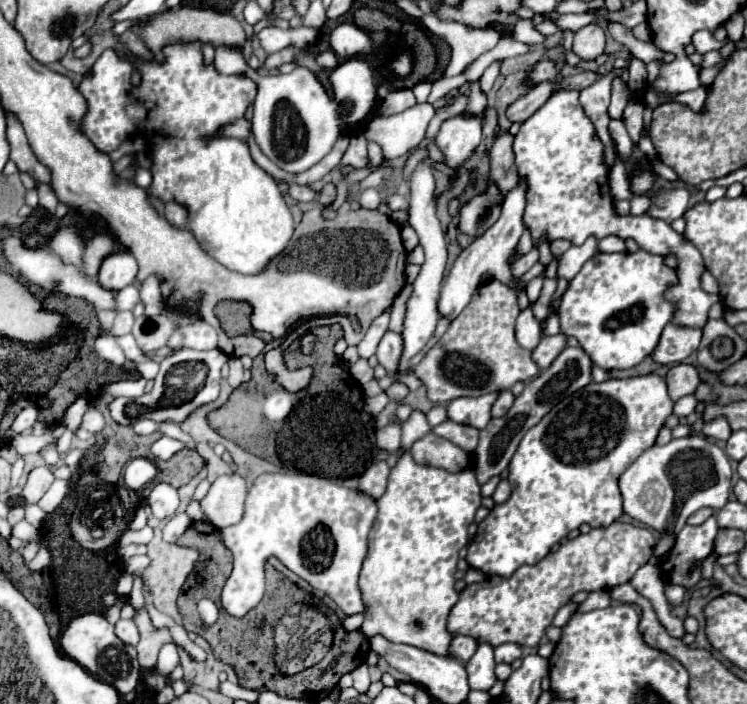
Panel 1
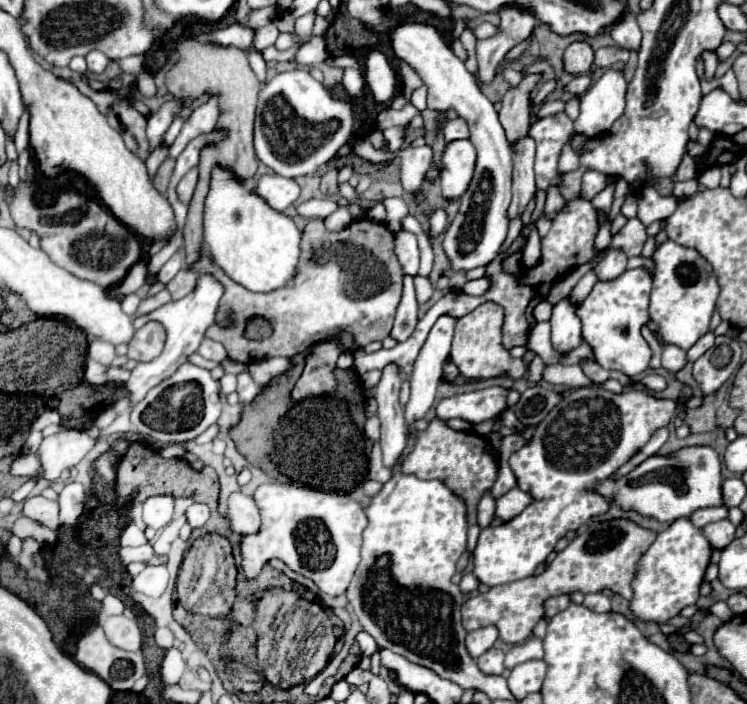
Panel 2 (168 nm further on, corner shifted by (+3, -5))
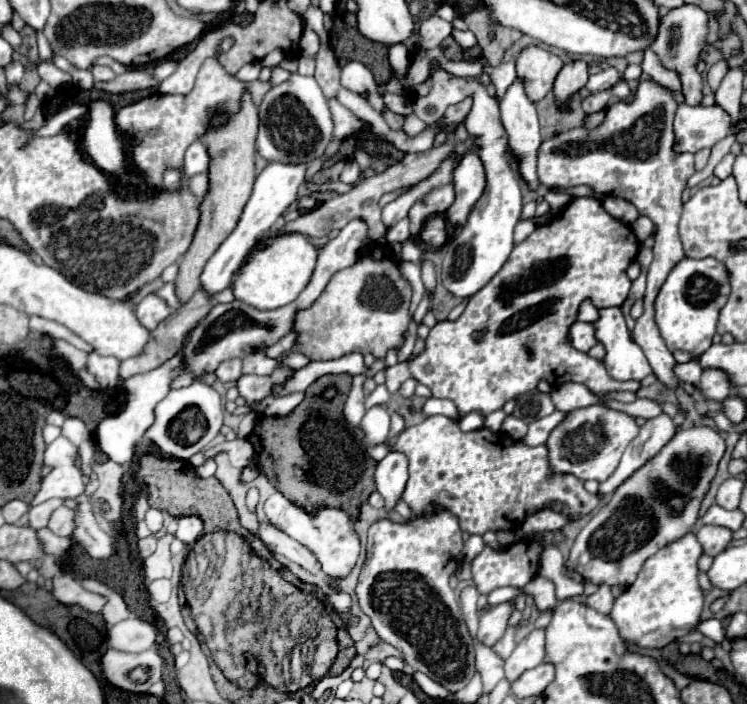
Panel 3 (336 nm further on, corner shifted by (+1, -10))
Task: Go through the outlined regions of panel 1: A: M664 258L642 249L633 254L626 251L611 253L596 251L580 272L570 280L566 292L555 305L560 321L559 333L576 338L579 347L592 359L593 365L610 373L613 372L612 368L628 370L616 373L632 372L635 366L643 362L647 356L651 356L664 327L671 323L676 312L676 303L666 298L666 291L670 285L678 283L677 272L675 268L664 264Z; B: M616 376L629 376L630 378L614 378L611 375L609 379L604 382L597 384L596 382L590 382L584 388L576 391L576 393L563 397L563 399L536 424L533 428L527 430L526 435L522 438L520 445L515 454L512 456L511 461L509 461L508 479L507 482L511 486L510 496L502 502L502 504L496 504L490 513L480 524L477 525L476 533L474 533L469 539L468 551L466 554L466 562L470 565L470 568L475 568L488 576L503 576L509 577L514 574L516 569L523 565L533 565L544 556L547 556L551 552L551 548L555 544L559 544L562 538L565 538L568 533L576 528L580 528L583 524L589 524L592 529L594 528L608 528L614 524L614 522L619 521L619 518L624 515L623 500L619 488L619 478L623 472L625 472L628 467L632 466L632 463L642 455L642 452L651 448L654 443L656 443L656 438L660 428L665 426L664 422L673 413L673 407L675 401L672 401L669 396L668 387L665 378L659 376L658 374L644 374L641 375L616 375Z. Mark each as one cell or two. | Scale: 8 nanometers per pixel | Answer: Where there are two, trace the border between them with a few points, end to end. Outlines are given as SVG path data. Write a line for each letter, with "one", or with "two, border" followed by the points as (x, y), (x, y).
A: one
B: one

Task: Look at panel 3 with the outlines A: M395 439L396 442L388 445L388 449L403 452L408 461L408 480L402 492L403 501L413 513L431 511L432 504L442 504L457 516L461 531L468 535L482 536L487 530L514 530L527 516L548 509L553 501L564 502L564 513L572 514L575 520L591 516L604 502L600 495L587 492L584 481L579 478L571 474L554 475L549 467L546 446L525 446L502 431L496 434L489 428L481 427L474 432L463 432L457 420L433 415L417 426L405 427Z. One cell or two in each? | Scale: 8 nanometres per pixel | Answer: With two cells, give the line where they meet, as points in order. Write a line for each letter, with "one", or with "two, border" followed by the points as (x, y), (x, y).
A: one

